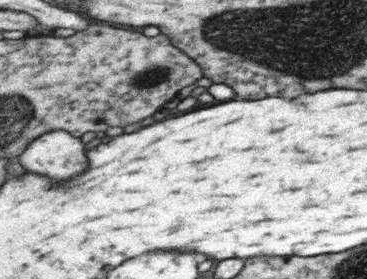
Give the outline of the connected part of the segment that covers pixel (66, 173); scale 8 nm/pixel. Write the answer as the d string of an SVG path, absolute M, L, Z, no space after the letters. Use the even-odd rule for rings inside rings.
M66 130L44 134L22 156L22 164L38 174L48 174L56 182L68 182L90 168L82 138L72 136Z

